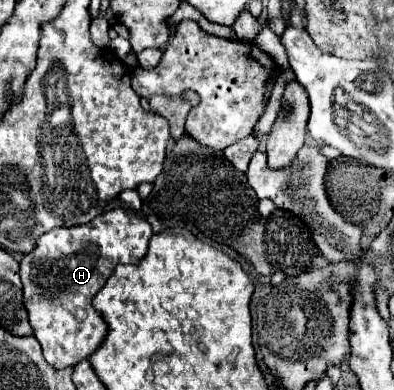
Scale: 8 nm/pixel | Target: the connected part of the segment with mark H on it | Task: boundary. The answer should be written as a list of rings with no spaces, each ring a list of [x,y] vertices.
[[[117,207],[101,213],[87,225],[55,227],[43,233],[33,251],[25,253],[19,263],[23,283],[23,305],[41,343],[45,361],[55,369],[65,369],[87,359],[103,341],[107,325],[93,309],[91,301],[105,285],[115,265],[137,263],[145,253],[153,231],[145,217],[135,211]]]

